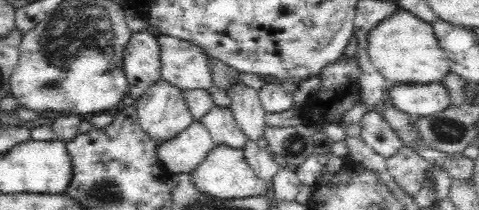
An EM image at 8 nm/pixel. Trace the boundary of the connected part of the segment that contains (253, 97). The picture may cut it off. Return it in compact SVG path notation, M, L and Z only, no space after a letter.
M239 82L228 91L231 98L231 110L234 113L239 129L257 144L259 139L264 138L266 111L262 107L258 91Z

